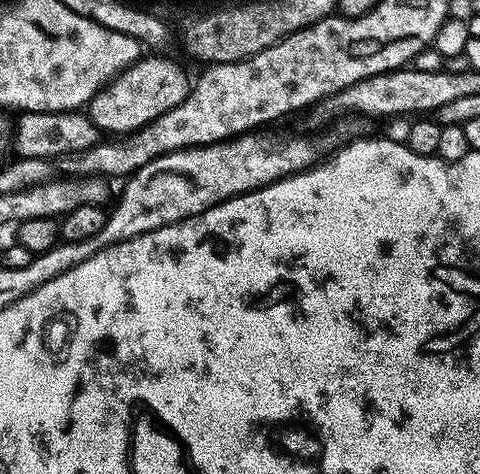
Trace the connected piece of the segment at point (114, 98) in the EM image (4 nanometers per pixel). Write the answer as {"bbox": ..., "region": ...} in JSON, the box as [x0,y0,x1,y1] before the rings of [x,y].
{"bbox":[87,54,190,134],"region":[[[160,54],[148,55],[133,62],[123,72],[117,72],[104,87],[96,91],[92,101],[87,104],[87,116],[101,129],[109,128],[112,132],[118,132],[114,134],[133,134],[154,118],[166,114],[166,110],[174,110],[174,106],[188,97],[190,76],[188,80],[183,66],[164,56],[156,56]]]}

